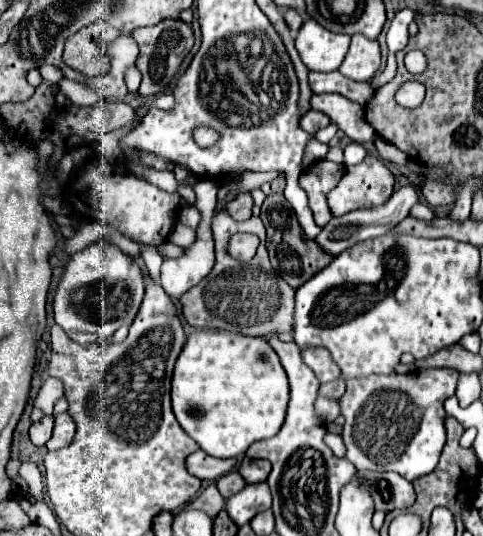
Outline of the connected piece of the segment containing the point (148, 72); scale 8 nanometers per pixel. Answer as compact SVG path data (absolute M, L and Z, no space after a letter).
M164 19L152 27L140 27L140 29L132 31L130 35L140 47L136 67L142 73L142 83L140 83L138 93L142 97L154 97L154 95L162 93L170 85L174 75L178 73L178 69L184 61L184 55L190 53L192 45L194 45L194 31L188 23L184 23L180 19Z

